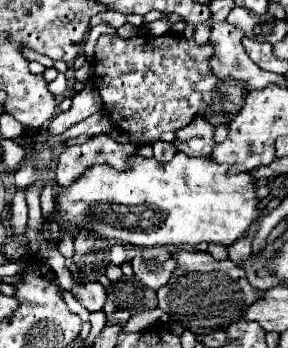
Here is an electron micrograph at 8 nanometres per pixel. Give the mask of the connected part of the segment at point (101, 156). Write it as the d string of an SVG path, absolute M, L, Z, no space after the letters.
M108 133L94 135L84 145L66 147L56 167L56 183L68 187L94 165L110 165L116 171L124 171L128 169L128 157L132 155L136 155L136 145L118 143Z

